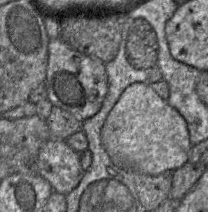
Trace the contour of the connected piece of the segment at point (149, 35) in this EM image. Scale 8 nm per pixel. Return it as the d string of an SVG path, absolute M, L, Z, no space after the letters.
M135 19L129 27L126 40L126 57L138 70L147 70L157 64L158 40L152 26L145 19Z

